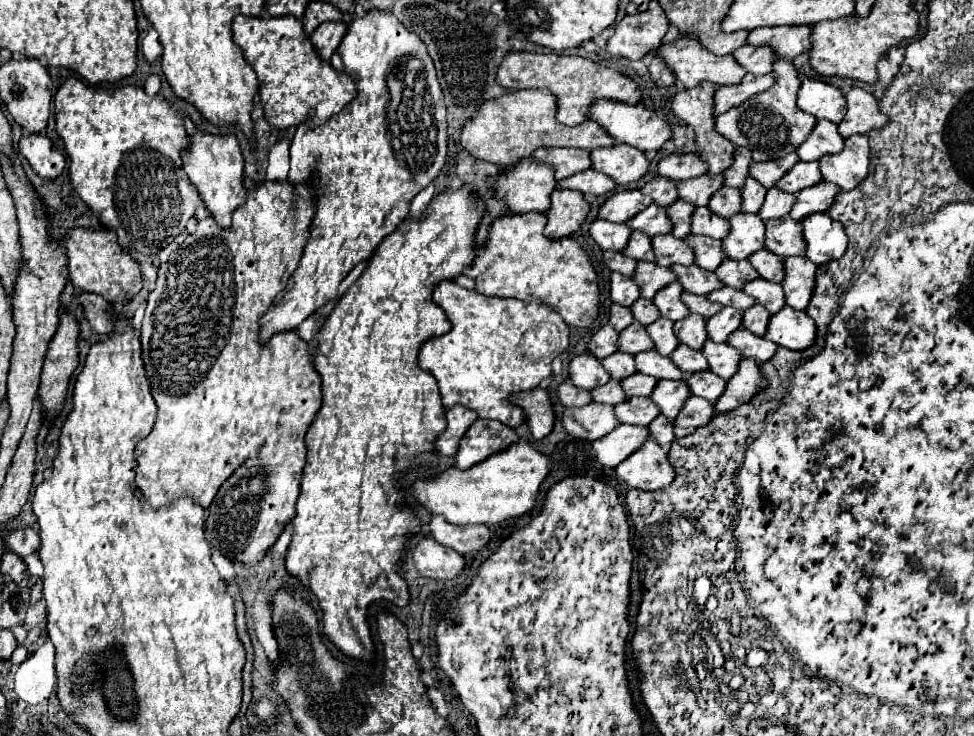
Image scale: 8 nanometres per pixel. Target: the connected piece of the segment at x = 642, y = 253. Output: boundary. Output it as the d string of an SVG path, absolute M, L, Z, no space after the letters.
M632 232L628 248L622 254L628 258L634 258L634 260L650 260L654 256L652 254L652 238L644 232Z

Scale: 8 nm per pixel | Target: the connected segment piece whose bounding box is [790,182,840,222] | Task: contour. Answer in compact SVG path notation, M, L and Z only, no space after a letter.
M820 182L820 186L812 186L812 190L800 190L800 194L796 194L796 206L792 208L790 218L800 222L810 214L826 212L834 204L838 194L840 188L830 182Z

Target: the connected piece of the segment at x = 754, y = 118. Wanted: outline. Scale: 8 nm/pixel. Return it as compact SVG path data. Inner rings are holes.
M782 58L780 62L776 62L774 72L778 74L776 86L772 86L764 94L756 94L756 98L750 98L748 102L744 102L744 106L732 108L716 116L716 130L720 130L720 134L724 134L732 144L752 150L754 162L768 162L768 160L784 158L786 154L794 152L808 138L808 134L814 130L818 122L816 118L812 118L810 114L804 114L796 106L796 96L802 86L798 70L788 60ZM764 122L770 122L770 124L764 126Z

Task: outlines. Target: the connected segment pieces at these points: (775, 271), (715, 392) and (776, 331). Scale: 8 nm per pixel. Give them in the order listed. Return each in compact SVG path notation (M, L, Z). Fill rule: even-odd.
M758 250L756 254L752 254L750 262L764 280L778 282L778 284L784 280L784 258L776 256L768 250Z
M710 370L690 374L686 382L692 388L694 396L700 396L700 398L706 398L706 400L712 400L712 402L716 402L722 396L724 388L726 388L726 380L716 376Z
M786 306L772 316L772 322L768 322L768 334L764 338L788 350L806 350L816 340L816 324L806 312Z

